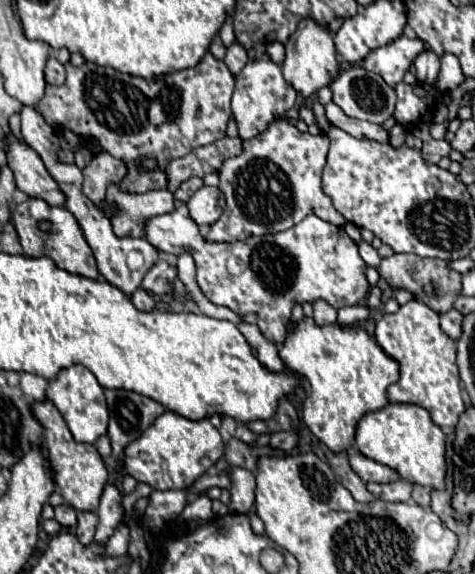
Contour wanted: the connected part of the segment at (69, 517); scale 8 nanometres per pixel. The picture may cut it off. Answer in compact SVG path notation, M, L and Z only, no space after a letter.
M59 505L59 507L55 507L55 519L65 529L73 529L77 525L77 513L75 513L75 509L71 505Z

